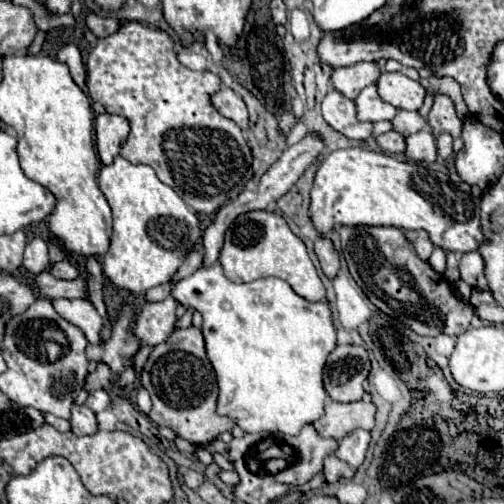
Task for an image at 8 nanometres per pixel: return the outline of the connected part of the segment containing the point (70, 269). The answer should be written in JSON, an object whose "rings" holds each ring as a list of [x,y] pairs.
{"rings":[[[68,260],[54,262],[54,264],[48,268],[48,272],[50,272],[52,276],[56,276],[56,278],[62,278],[62,280],[74,280],[74,278],[80,274],[78,268],[76,268],[72,262],[68,262]]]}

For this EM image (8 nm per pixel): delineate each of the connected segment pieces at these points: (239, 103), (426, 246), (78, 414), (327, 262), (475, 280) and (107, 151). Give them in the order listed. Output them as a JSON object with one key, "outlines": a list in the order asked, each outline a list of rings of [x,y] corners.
{"outlines":[[[[220,88],[216,94],[212,94],[212,106],[226,118],[234,120],[240,128],[248,126],[248,112],[244,100],[230,88]]],[[[408,230],[406,232],[406,240],[414,246],[416,254],[420,256],[420,260],[428,260],[432,250],[434,250],[434,244],[430,242],[428,234],[424,230]]],[[[76,404],[72,406],[70,424],[72,424],[72,432],[76,436],[88,436],[88,434],[94,434],[98,430],[96,414],[86,406],[76,406]]],[[[318,236],[318,238],[314,240],[314,252],[316,252],[318,260],[320,260],[322,272],[324,272],[330,280],[336,278],[338,268],[340,268],[340,262],[338,262],[338,252],[336,252],[334,244],[332,244],[328,238]]],[[[466,252],[460,258],[460,278],[476,290],[488,290],[484,276],[484,260],[478,252]]],[[[100,114],[96,116],[94,130],[96,130],[96,148],[102,164],[112,164],[114,156],[120,152],[120,146],[130,132],[128,120],[124,116]]]]}

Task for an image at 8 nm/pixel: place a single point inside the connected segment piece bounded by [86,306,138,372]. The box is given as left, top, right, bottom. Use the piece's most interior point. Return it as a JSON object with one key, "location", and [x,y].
{"location":[117,352]}

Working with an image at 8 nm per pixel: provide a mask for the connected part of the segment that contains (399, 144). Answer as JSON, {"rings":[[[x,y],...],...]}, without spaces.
{"rings":[[[386,132],[386,134],[382,134],[382,136],[376,136],[374,138],[376,140],[376,144],[386,152],[386,154],[400,154],[400,152],[404,152],[404,148],[406,148],[406,144],[404,144],[404,138],[398,134],[398,132]]]}

